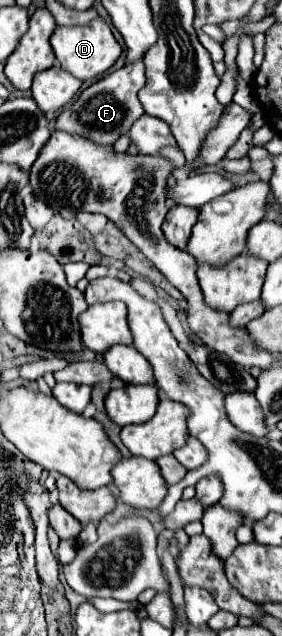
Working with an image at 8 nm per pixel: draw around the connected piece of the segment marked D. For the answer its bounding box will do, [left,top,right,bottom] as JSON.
[50,18,122,82]

